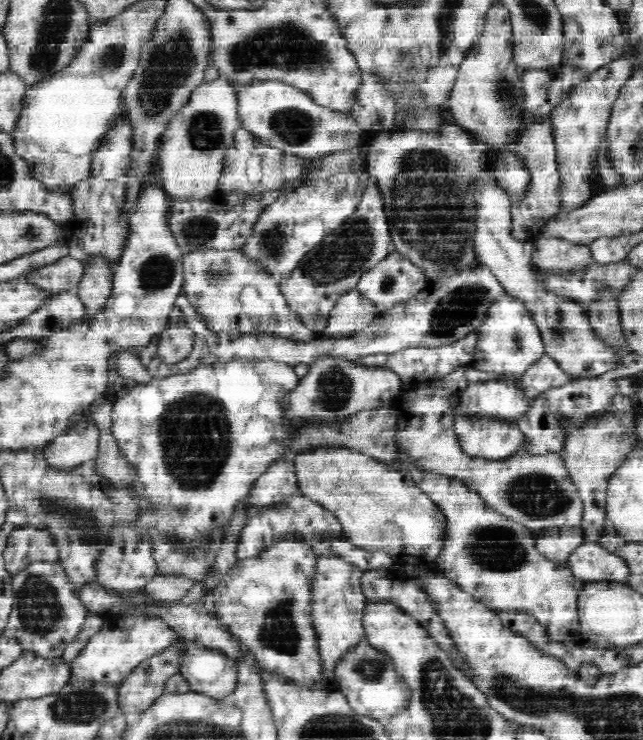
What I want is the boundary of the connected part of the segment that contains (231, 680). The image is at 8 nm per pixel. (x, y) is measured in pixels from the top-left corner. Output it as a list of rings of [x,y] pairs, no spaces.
[[[196,644],[189,650],[182,658],[180,674],[188,680],[191,691],[202,691],[214,698],[230,695],[237,684],[237,661]]]

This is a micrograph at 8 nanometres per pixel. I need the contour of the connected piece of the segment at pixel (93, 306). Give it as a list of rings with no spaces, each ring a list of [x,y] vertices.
[[[94,263],[87,267],[83,279],[76,286],[75,291],[88,309],[88,318],[99,312],[111,292],[113,281],[112,273],[102,263]]]

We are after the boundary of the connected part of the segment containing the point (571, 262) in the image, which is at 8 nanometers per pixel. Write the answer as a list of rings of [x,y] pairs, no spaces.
[[[539,238],[533,241],[533,267],[554,272],[582,270],[593,260],[588,245],[578,245],[558,238]]]

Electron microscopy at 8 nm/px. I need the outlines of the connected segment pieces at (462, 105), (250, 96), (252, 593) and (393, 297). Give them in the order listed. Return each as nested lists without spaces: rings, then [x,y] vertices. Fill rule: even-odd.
[[[496,2],[486,10],[484,28],[478,40],[472,45],[468,54],[459,66],[459,73],[453,89],[449,93],[446,107],[452,111],[455,124],[467,129],[474,140],[481,141],[491,149],[513,146],[519,141],[525,126],[533,117],[525,109],[525,69],[515,63],[513,28],[509,19],[508,9]]]
[[[252,80],[237,86],[237,115],[241,125],[276,148],[305,160],[320,159],[358,144],[363,132],[349,113],[318,104],[314,97],[283,80]]]
[[[288,538],[269,546],[256,556],[239,560],[211,592],[216,615],[266,669],[276,671],[278,675],[290,676],[294,683],[312,688],[320,686],[317,683],[321,670],[311,615],[312,585],[316,571],[317,558],[310,544]]]
[[[392,249],[380,264],[366,270],[358,278],[357,289],[373,300],[382,311],[416,294],[426,282],[426,272],[416,266],[406,253]]]

